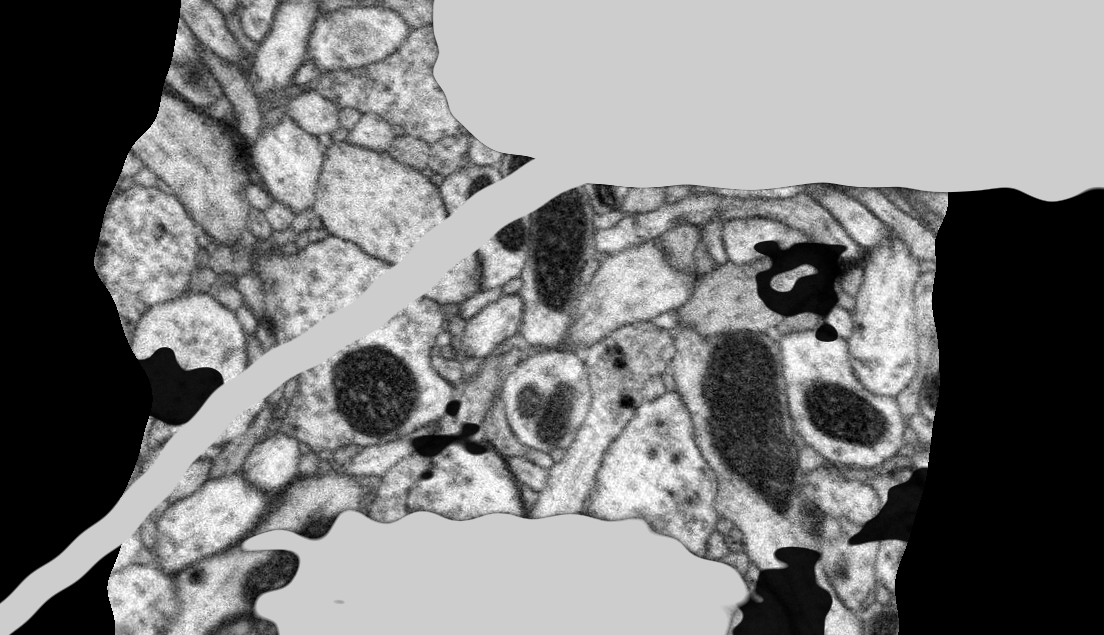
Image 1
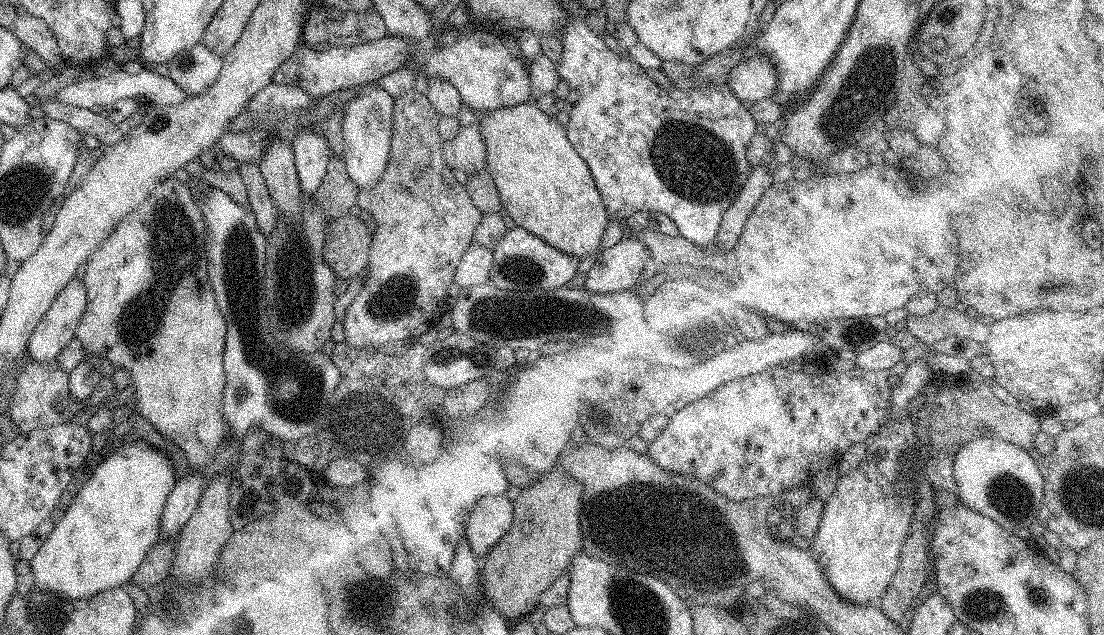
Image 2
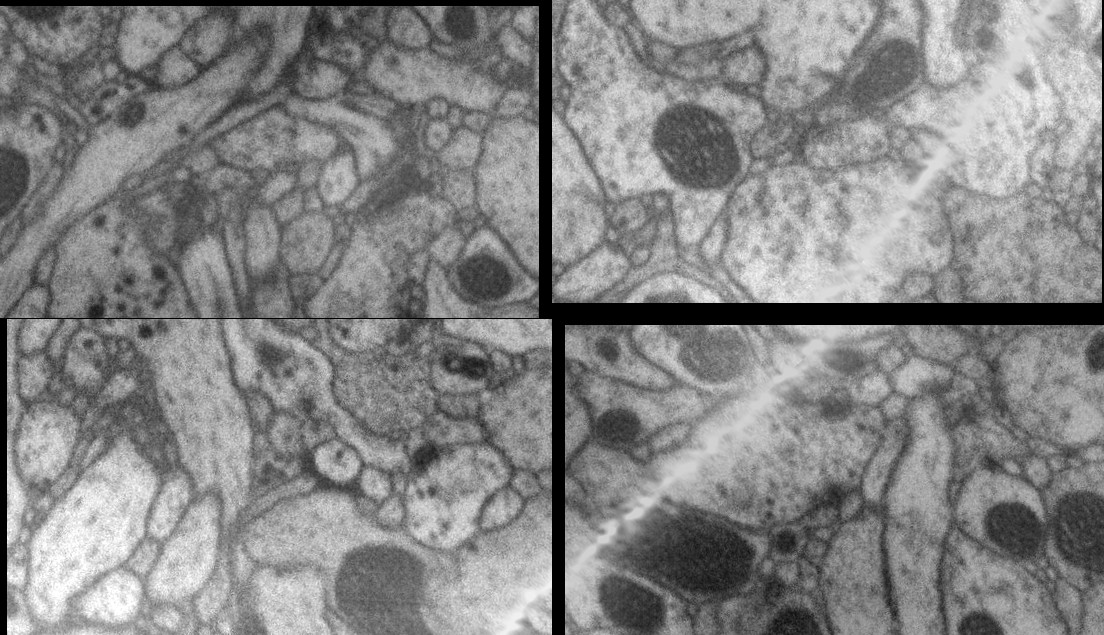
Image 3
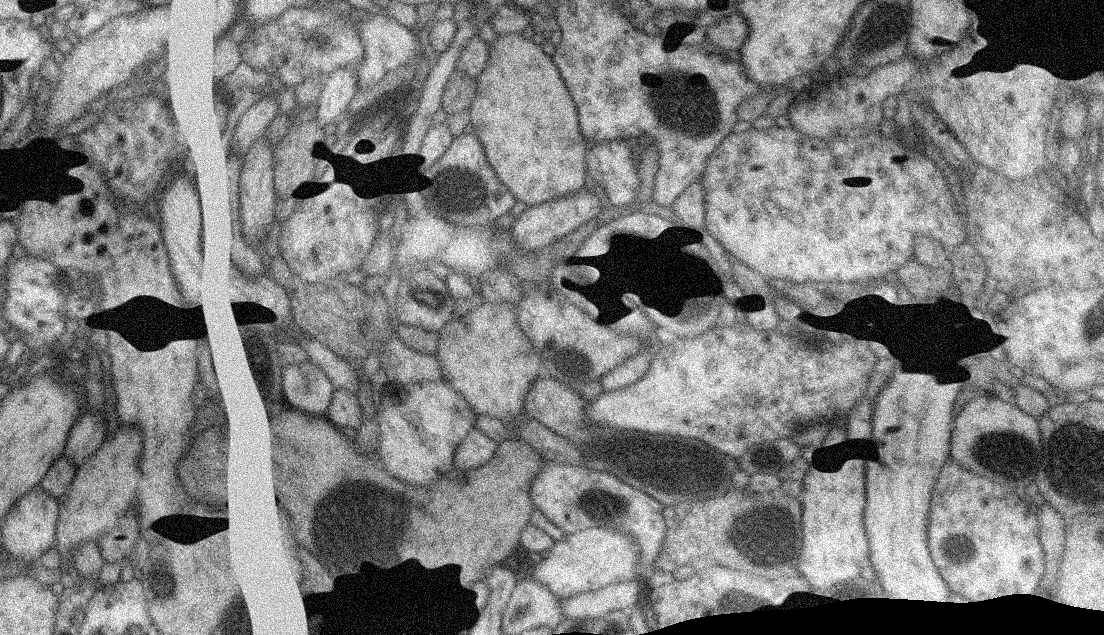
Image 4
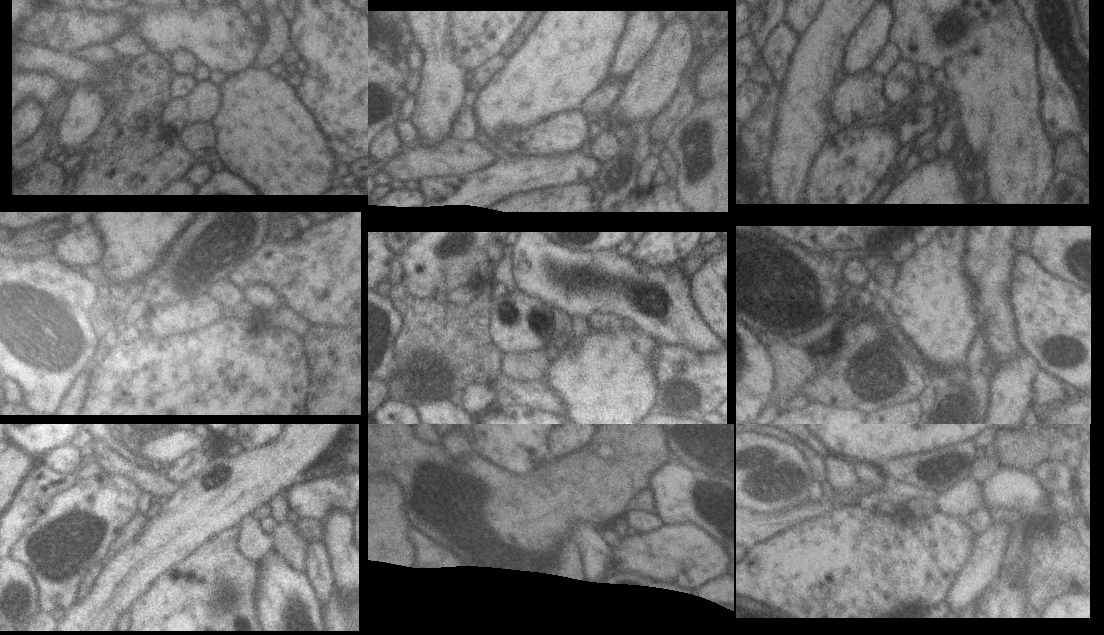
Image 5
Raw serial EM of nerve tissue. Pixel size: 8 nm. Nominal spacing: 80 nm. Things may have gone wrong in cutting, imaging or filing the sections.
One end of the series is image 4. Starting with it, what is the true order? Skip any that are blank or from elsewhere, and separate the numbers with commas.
4, 3, 5, 2, 1

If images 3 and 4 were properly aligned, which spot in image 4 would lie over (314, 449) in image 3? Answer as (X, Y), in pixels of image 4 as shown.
(281, 372)

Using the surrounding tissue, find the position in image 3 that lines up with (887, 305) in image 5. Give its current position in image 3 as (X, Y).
(813, 579)

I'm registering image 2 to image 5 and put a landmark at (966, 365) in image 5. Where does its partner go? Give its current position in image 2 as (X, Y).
(883, 623)

